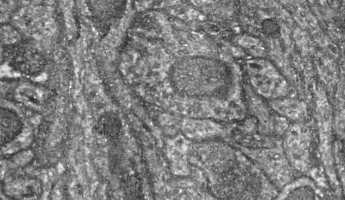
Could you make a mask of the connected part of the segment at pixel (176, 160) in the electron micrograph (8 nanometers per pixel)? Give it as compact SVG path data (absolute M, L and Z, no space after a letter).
M181 131L173 137L164 136L163 141L162 152L168 161L171 174L176 178L190 177L189 153L194 142Z

